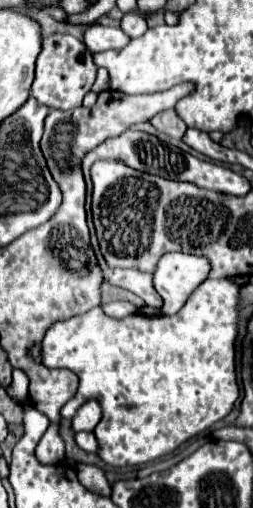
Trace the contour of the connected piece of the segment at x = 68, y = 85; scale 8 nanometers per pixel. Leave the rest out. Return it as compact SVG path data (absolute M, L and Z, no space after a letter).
M52 35L42 41L42 53L36 61L36 77L32 83L32 95L38 103L50 109L74 109L82 105L82 97L92 89L96 81L96 63L84 43L72 35Z

